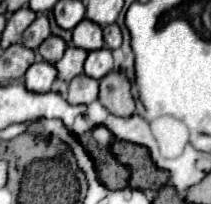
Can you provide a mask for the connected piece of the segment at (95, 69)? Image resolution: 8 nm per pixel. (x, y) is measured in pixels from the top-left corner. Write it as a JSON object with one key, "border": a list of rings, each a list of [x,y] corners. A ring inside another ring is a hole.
{"border":[[[102,47],[102,49],[96,49],[96,51],[88,53],[88,59],[84,63],[84,73],[94,77],[94,79],[102,79],[112,67],[114,67],[112,51]]]}

